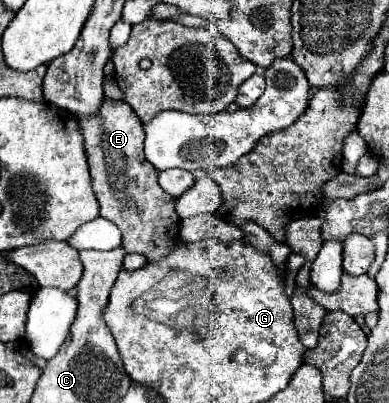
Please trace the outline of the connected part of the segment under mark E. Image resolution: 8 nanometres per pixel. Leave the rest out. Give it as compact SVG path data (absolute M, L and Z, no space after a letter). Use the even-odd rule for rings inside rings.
M103 100L103 106L95 116L79 116L79 128L85 138L91 186L101 216L121 230L125 250L145 254L149 262L169 254L179 238L175 198L157 184L157 170L143 156L145 134L141 120L127 102Z

